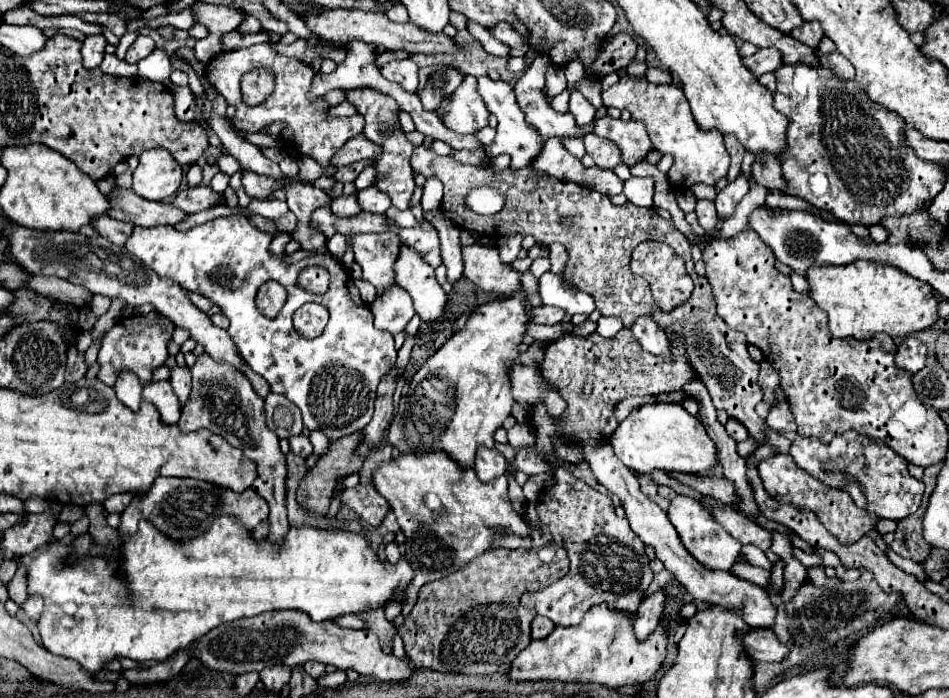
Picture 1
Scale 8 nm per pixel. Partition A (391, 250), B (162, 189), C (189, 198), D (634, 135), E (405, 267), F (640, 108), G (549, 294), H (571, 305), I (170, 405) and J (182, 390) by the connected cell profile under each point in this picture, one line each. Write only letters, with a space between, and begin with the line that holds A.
A
B
C
D
E
F
G H
I
J

